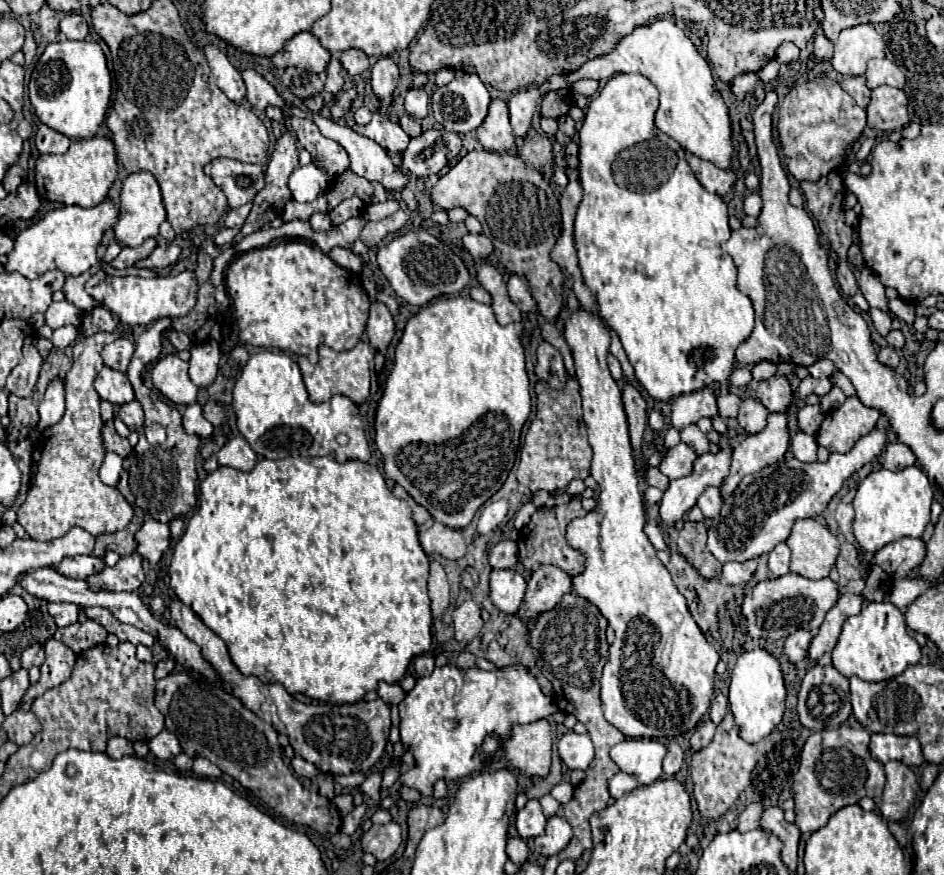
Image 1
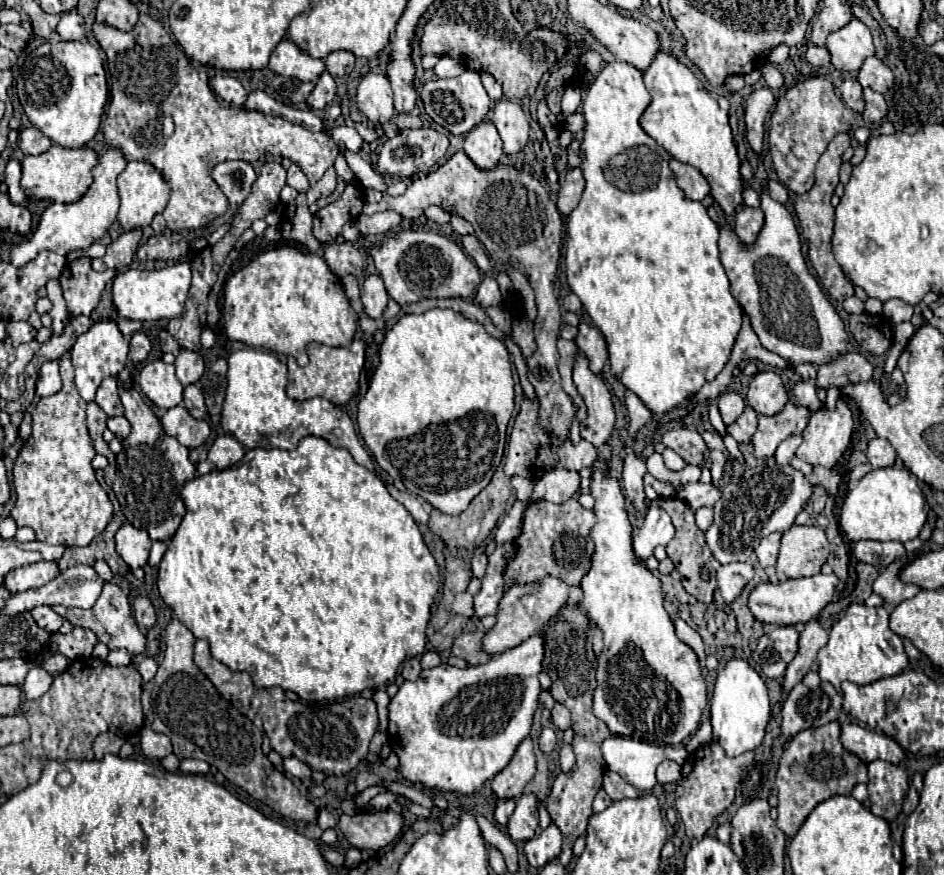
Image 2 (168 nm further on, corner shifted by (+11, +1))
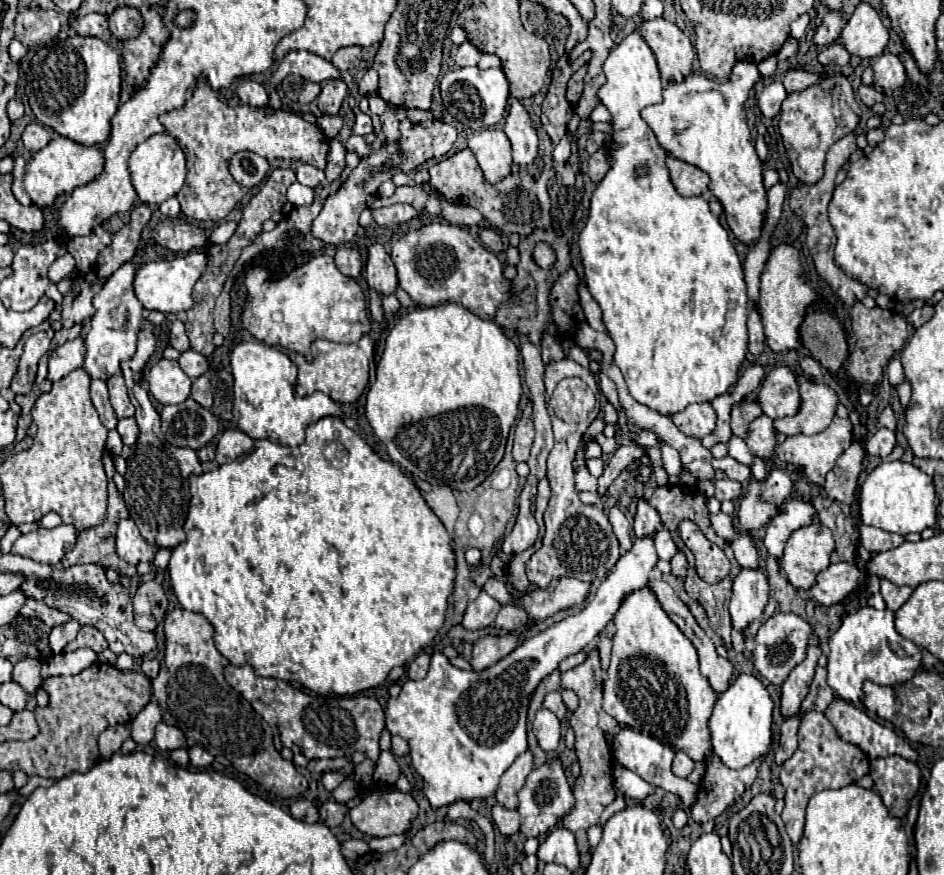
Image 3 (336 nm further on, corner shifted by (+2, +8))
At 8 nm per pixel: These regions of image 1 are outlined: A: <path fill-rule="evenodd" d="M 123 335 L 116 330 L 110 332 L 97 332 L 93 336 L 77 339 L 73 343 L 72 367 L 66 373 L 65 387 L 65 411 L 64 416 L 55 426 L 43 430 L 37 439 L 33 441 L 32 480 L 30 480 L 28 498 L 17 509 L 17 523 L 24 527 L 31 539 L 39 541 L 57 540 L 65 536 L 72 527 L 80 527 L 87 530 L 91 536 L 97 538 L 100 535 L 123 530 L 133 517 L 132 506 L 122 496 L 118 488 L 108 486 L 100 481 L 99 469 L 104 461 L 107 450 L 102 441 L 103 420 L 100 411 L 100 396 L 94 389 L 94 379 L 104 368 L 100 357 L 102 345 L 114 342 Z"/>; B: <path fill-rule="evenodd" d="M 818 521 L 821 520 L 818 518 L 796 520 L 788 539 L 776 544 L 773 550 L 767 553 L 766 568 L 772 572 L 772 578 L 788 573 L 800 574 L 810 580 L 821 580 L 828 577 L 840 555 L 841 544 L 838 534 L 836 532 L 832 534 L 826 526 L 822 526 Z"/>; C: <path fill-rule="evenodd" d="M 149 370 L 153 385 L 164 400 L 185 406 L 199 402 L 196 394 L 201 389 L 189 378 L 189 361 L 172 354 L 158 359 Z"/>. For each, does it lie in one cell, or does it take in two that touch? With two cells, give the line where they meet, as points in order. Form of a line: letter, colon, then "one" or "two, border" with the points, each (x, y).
A: one
B: two, border (786, 541), (785, 543), (790, 551), (788, 564), (790, 572)
C: one

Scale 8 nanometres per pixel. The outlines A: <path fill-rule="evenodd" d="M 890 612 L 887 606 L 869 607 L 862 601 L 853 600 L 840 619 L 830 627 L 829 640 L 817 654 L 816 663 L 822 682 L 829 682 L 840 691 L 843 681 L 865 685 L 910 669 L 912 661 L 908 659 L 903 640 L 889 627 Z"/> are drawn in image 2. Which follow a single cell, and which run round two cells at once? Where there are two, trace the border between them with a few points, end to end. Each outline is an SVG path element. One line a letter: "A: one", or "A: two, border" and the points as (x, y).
A: one

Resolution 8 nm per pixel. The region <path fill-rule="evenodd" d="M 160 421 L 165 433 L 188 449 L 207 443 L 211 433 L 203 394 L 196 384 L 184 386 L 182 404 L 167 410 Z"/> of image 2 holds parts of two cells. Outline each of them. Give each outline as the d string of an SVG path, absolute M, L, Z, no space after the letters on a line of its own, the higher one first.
M196 384L184 386L184 397L182 405L185 406L187 412L194 419L208 419L208 412L206 409L202 391L196 386Z
M182 404L167 410L160 421L165 433L177 439L181 445L185 445L188 449L194 449L207 443L205 439L211 433L209 419L194 419Z

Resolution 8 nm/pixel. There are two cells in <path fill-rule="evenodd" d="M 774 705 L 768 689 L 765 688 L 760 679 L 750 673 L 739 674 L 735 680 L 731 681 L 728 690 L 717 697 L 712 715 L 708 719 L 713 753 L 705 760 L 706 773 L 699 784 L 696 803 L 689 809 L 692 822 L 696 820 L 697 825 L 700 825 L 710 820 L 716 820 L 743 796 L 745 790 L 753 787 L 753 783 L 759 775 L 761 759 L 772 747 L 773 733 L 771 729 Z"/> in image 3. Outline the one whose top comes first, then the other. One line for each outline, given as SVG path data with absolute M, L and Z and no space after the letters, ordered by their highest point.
M750 673L739 674L735 680L731 681L728 690L717 697L712 715L708 719L708 727L713 753L719 761L722 761L723 766L731 770L741 770L754 760L762 759L769 752L772 747L773 733L771 729L774 705L768 689L765 688L760 679Z
M711 753L708 759L705 760L705 763L706 773L699 784L696 803L689 809L690 820L692 820L692 822L696 820L696 822L698 822L697 825L707 823L710 820L716 820L727 808L735 804L735 802L743 796L745 790L753 787L753 783L755 783L755 779L757 779L761 767L761 759L756 759L741 770L727 769L726 766L722 765L722 761L719 761L719 759L715 757L714 753Z

